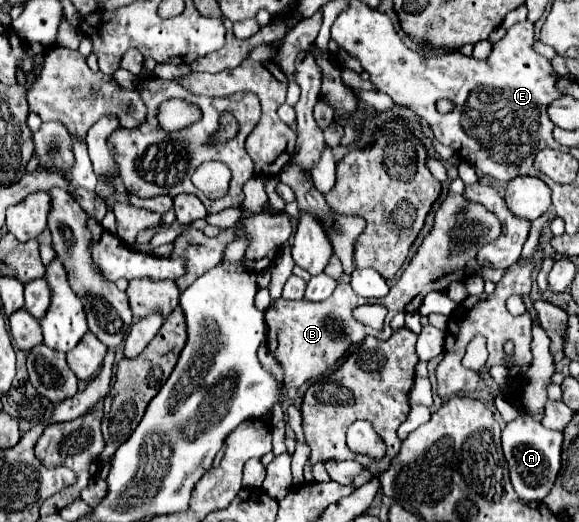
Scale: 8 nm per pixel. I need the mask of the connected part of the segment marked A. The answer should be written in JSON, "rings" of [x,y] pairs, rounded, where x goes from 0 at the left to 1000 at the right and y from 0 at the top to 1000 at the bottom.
{"rings":[[[900,795],[879,807],[869,822],[869,868],[879,891],[879,910],[889,944],[900,960],[934,960],[955,933],[962,906],[969,898],[969,864],[972,864],[972,826],[945,822],[917,795]]]}

